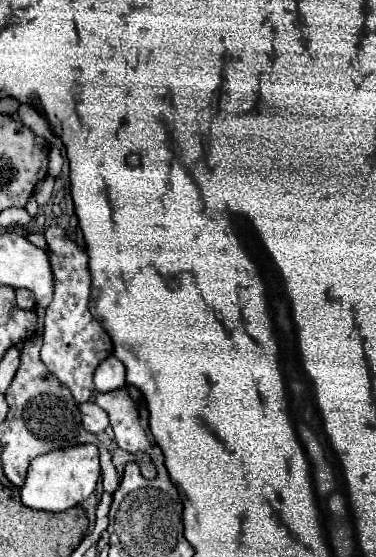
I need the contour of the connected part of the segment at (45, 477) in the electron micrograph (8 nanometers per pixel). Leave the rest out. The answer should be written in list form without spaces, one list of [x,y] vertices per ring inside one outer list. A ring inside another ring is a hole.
[[[76,445],[70,449],[50,451],[46,455],[36,457],[30,463],[26,483],[20,489],[22,503],[30,509],[40,509],[40,511],[52,511],[52,513],[66,511],[92,495],[98,477],[100,477],[100,463],[96,445]]]

